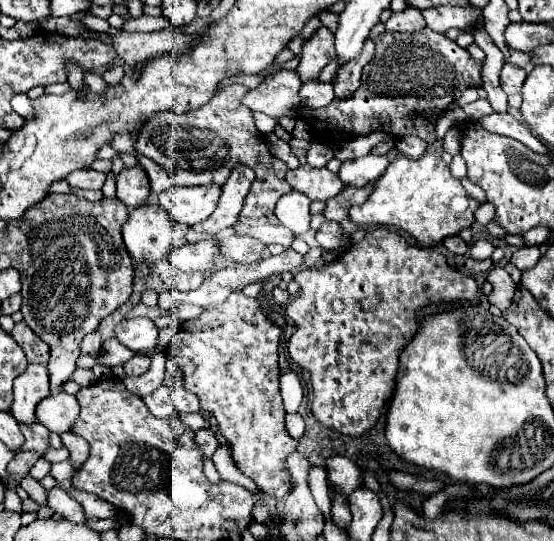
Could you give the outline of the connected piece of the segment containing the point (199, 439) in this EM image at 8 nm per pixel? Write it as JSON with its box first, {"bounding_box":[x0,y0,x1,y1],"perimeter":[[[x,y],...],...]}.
{"bounding_box":[195,427,219,457],"perimeter":[[[203,427],[195,433],[195,443],[203,449],[205,457],[211,457],[215,453],[215,449],[219,447],[219,441],[215,437],[215,431],[211,427]]]}

